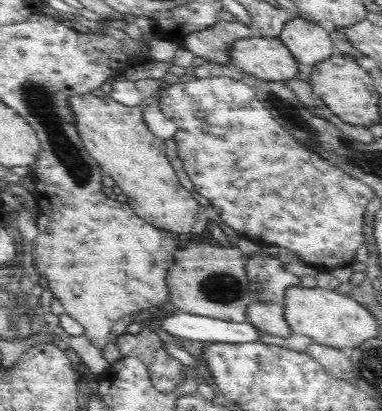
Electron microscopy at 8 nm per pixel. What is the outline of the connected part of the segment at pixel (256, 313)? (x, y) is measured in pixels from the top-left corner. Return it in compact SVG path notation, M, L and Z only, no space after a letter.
M252 303L247 308L247 315L251 325L262 334L287 338L294 333L285 321L284 306L282 303Z

